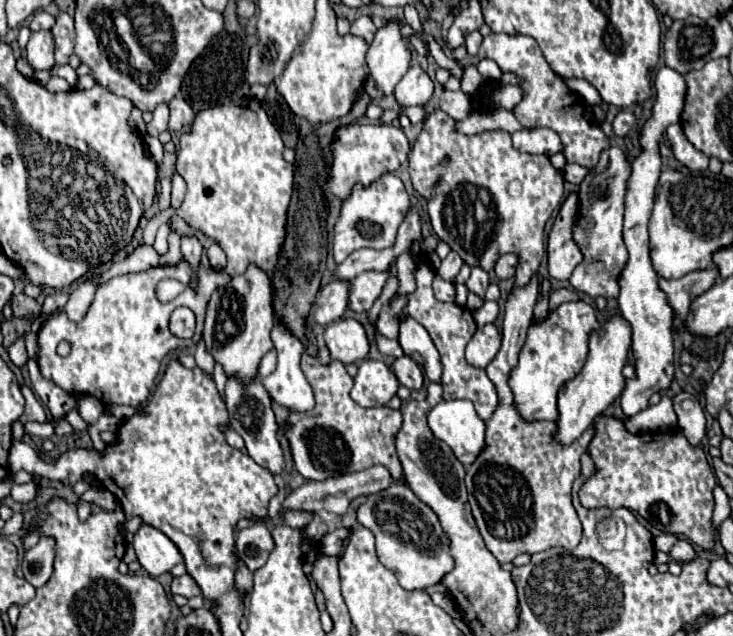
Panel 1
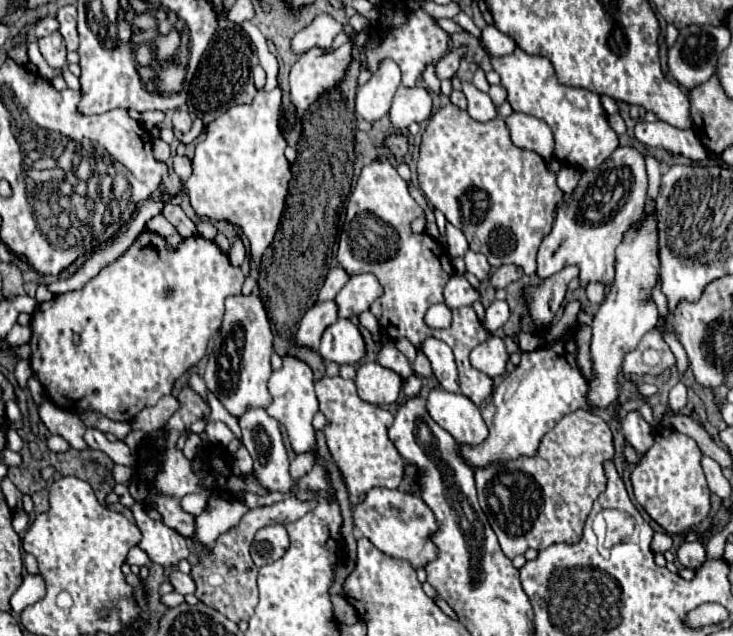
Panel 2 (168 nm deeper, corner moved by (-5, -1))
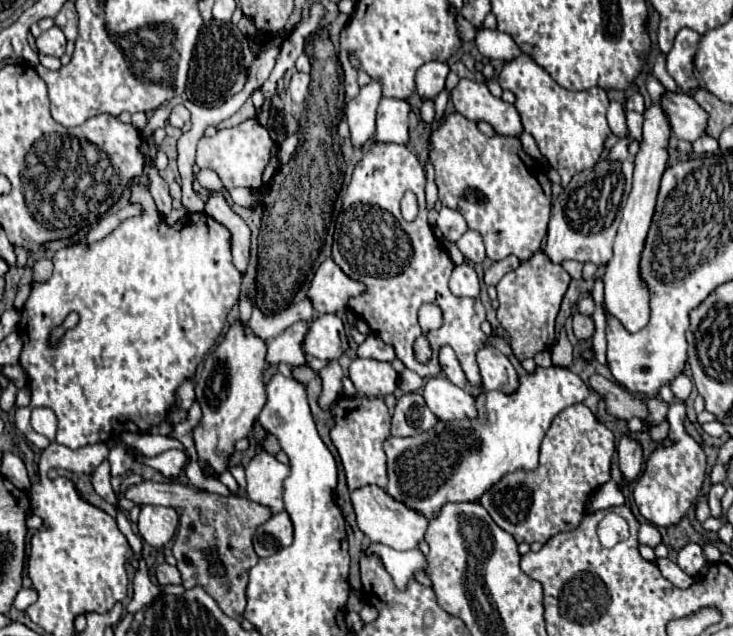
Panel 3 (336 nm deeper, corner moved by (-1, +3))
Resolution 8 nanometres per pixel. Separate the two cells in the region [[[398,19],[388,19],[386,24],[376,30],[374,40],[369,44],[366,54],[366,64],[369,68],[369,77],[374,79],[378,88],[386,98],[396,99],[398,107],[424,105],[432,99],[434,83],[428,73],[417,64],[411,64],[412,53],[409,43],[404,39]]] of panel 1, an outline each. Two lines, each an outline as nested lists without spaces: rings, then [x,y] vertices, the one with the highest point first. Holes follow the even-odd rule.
[[[388,19],[383,27],[376,30],[374,40],[369,44],[366,54],[369,77],[374,79],[378,88],[385,94],[386,98],[393,97],[394,88],[396,88],[402,76],[408,72],[411,66],[412,53],[410,47],[408,47],[409,43],[404,39],[405,35],[402,35],[400,25],[401,23],[399,23],[398,19]]]
[[[411,64],[408,72],[402,76],[393,91],[393,100],[398,101],[398,107],[424,105],[432,99],[434,83],[428,73],[417,64]]]

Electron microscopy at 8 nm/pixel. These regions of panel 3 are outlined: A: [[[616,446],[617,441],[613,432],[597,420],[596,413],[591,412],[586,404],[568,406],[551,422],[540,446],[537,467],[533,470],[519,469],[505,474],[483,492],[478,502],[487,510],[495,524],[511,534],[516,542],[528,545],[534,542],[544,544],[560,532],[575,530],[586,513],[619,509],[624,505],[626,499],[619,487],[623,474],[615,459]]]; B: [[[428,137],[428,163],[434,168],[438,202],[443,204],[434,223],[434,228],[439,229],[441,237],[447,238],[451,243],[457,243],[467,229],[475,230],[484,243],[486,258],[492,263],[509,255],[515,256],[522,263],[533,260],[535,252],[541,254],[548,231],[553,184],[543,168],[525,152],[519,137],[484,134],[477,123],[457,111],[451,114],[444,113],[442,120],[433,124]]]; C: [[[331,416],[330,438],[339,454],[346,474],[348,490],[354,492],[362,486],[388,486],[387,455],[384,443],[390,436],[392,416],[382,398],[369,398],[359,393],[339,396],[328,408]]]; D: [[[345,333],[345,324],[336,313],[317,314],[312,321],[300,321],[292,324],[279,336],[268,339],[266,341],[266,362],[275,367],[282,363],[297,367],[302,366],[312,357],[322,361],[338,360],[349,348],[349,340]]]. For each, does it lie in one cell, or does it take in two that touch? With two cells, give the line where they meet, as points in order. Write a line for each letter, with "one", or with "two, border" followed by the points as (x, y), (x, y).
A: two, border (615, 459), (609, 467), (610, 477), (589, 499), (586, 512)
B: two, border (442, 206), (451, 207), (459, 212), (468, 228)
C: one
D: two, border (310, 321), (302, 342), (302, 349), (308, 358)

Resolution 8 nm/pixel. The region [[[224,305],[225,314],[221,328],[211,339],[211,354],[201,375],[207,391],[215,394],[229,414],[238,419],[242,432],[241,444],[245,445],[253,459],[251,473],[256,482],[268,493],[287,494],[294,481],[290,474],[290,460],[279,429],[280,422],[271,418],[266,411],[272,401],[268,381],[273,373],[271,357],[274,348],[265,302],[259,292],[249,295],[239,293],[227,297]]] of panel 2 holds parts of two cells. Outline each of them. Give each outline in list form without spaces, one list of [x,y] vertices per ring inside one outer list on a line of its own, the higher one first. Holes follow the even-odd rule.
[[[259,292],[229,296],[224,305],[221,328],[211,339],[211,354],[201,375],[207,391],[215,394],[229,414],[239,419],[246,410],[267,409],[272,401],[268,381],[273,373],[273,333]]]
[[[257,408],[246,410],[238,419],[242,432],[241,444],[247,448],[251,459],[253,459],[252,476],[260,486],[268,493],[284,492],[287,494],[291,488],[294,478],[290,474],[290,460],[288,460],[287,449],[284,446],[283,437],[280,432],[280,422],[271,418],[266,409]]]

